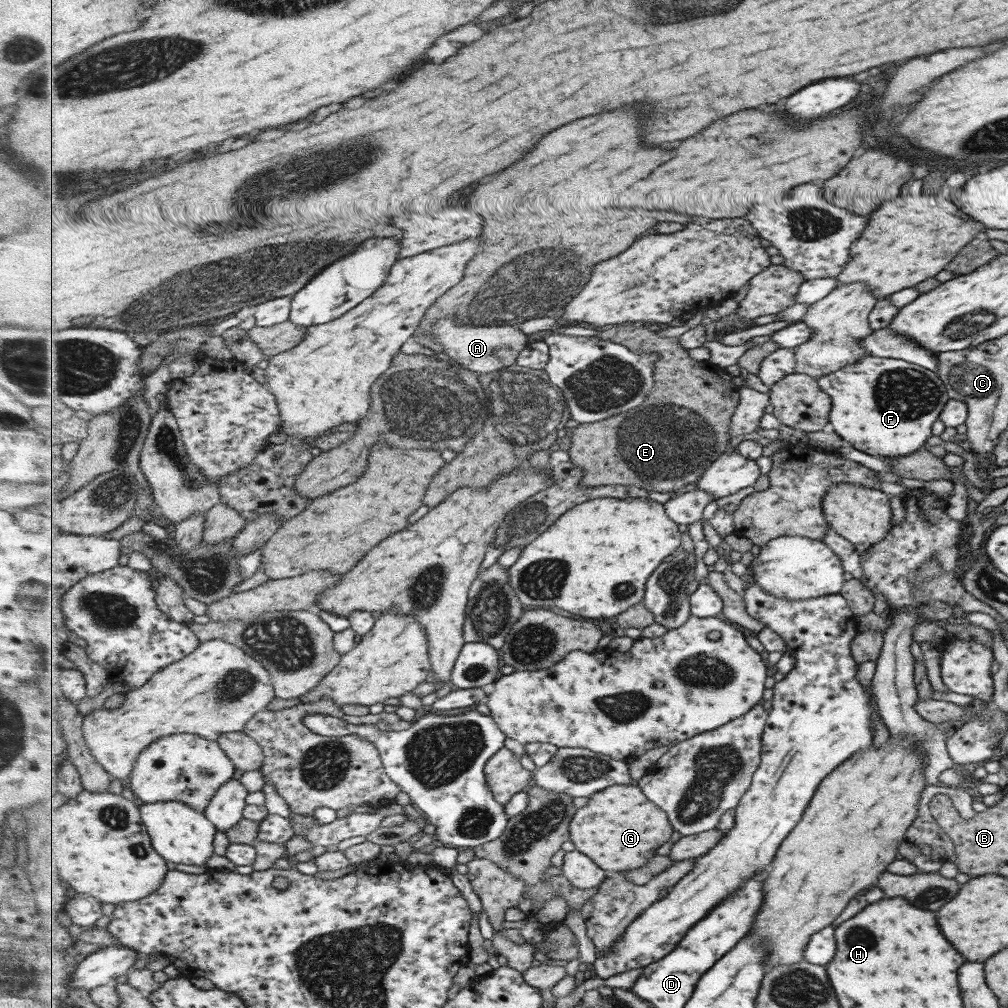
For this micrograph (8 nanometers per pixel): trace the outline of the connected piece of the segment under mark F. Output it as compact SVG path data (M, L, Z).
M869 356L856 364L815 378L830 399L828 422L844 444L872 457L893 459L913 454L931 438L931 426L948 402L936 373L897 359Z

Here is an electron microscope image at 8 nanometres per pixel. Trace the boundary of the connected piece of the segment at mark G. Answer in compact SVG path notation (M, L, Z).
M636 784L609 786L608 789L593 794L588 800L588 804L582 807L573 818L570 825L570 841L578 851L589 855L589 858L592 858L607 874L627 873L644 868L657 856L657 848L665 845L675 834L668 815L661 807L651 802L648 795Z

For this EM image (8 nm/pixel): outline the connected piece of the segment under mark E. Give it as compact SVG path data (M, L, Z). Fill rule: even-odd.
M613 325L610 330L601 330L598 332L596 337L601 339L609 339L612 342L620 343L623 346L628 346L630 350L636 353L644 354L659 354L659 362L655 366L655 386L653 390L649 392L649 397L645 400L644 405L637 406L636 409L629 410L627 412L618 414L616 417L607 418L607 420L591 423L591 424L579 424L572 430L571 446L568 450L570 454L571 462L574 466L577 466L580 470L585 472L584 480L582 485L587 486L611 486L611 485L623 485L623 486L641 486L641 488L647 488L651 492L671 492L679 490L687 486L687 484L695 484L701 480L703 473L705 473L721 456L723 453L728 452L729 438L731 437L731 421L735 416L735 411L740 404L740 390L743 388L743 379L741 376L732 376L727 374L723 368L717 368L714 365L713 368L707 368L707 362L697 362L695 358L689 356L689 350L683 348L683 344L678 342L678 338L663 338L659 336L657 332L649 330L646 327L635 327L635 326L621 326Z

